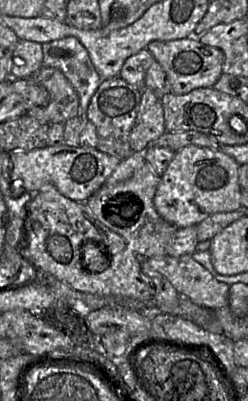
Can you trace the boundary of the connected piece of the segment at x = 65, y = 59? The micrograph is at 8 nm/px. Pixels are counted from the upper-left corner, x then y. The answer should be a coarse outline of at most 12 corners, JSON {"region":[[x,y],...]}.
{"region":[[75,37],[42,43],[43,67],[61,70],[81,119],[103,81]]}

